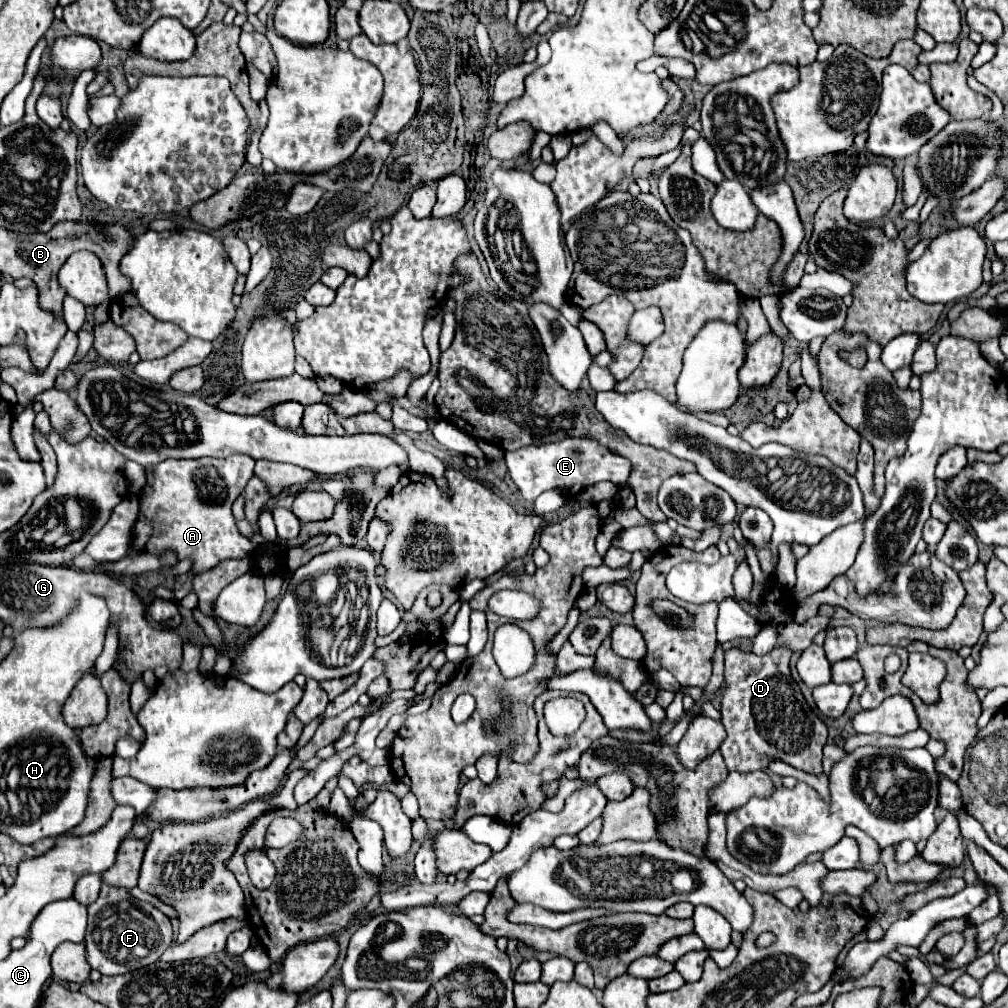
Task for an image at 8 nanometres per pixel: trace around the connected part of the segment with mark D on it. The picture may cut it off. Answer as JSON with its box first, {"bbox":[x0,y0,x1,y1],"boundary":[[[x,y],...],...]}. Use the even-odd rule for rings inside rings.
{"bbox":[719,648,829,774],"boundary":[[[737,648],[725,654],[721,722],[727,730],[727,738],[721,742],[719,750],[729,770],[767,770],[769,762],[781,760],[809,774],[823,772],[821,758],[829,732],[791,678],[789,658],[789,648],[773,648],[765,656],[745,654]]]}

